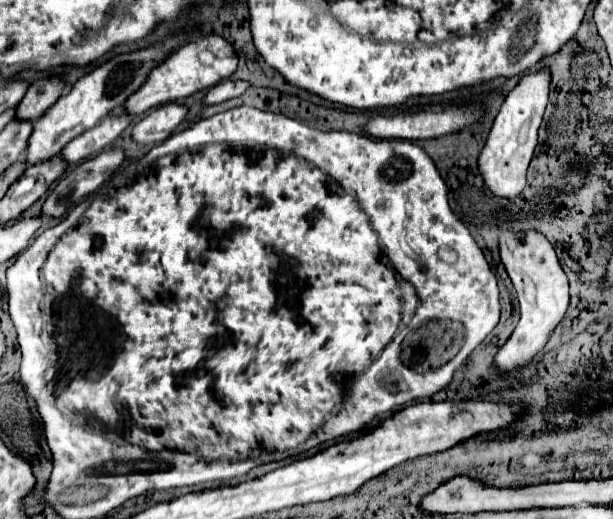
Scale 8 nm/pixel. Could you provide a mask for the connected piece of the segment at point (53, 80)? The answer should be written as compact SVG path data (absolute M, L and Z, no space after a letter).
M47 77L35 81L17 105L17 119L39 119L61 97L63 87L65 81L61 77Z

